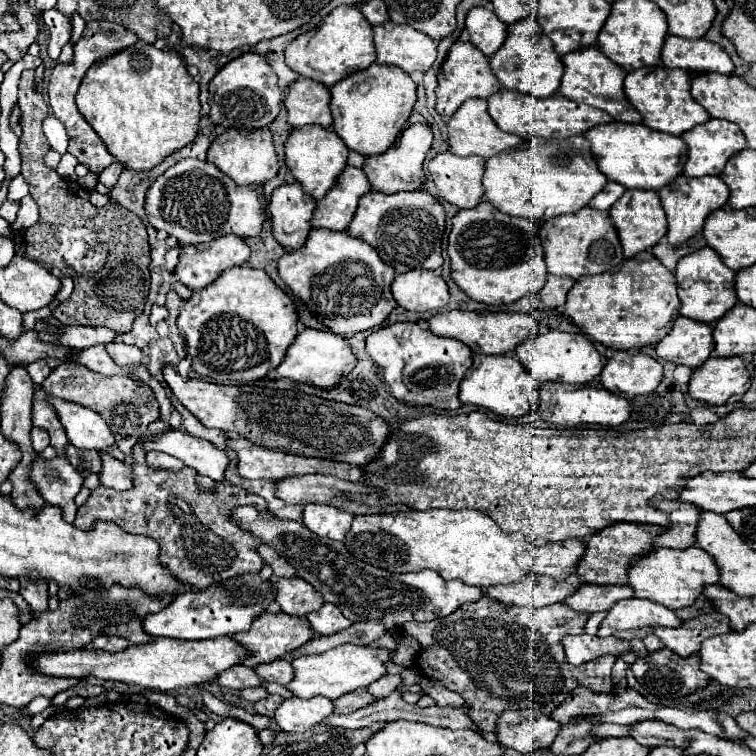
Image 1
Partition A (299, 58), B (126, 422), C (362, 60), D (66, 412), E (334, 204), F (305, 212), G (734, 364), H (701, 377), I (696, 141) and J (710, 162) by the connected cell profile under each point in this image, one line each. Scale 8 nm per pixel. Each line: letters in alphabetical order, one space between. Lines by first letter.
A C
B
D
E
F
G H
I J

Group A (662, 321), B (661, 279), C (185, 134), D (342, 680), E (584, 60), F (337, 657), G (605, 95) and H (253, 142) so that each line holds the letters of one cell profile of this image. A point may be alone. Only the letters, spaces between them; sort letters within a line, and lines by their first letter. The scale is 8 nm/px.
A B
C
D F
E G
H

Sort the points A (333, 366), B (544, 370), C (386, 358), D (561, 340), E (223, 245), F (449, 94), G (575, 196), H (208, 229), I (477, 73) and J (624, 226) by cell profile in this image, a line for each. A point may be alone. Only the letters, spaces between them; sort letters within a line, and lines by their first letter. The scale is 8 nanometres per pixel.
A
B D
C
E
F I
G
H
J

